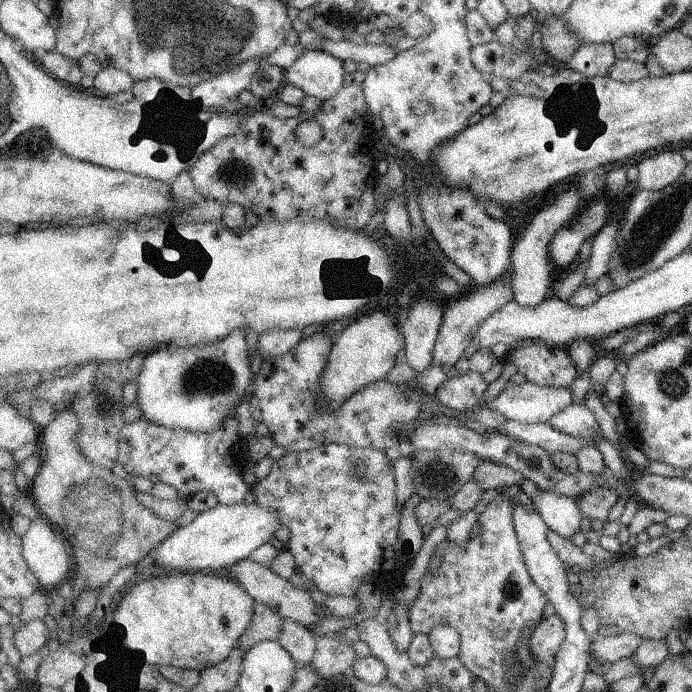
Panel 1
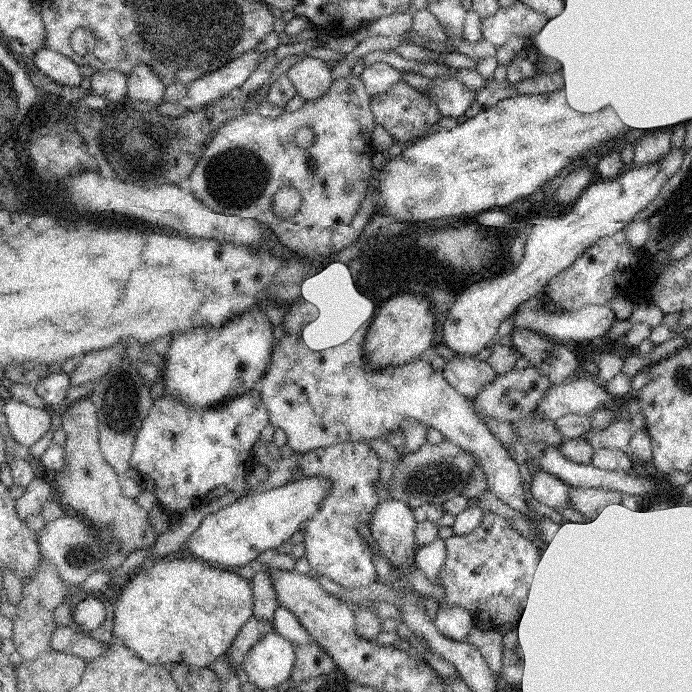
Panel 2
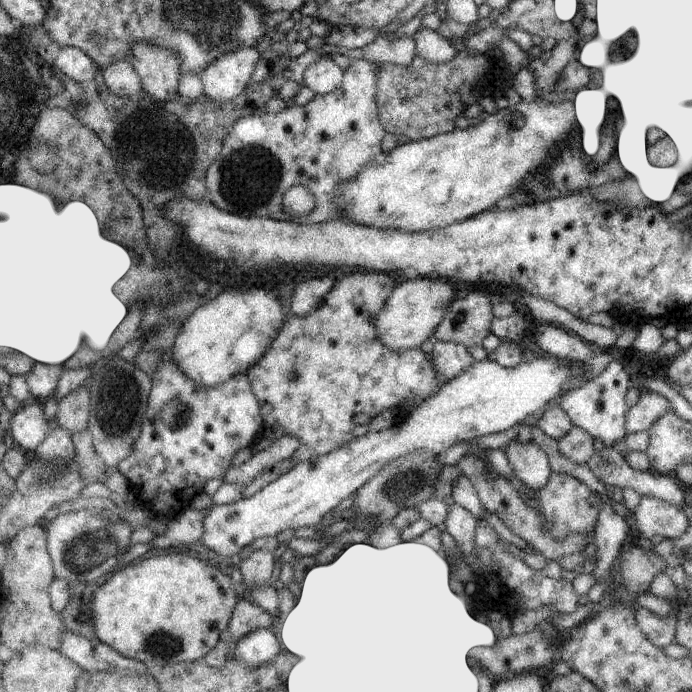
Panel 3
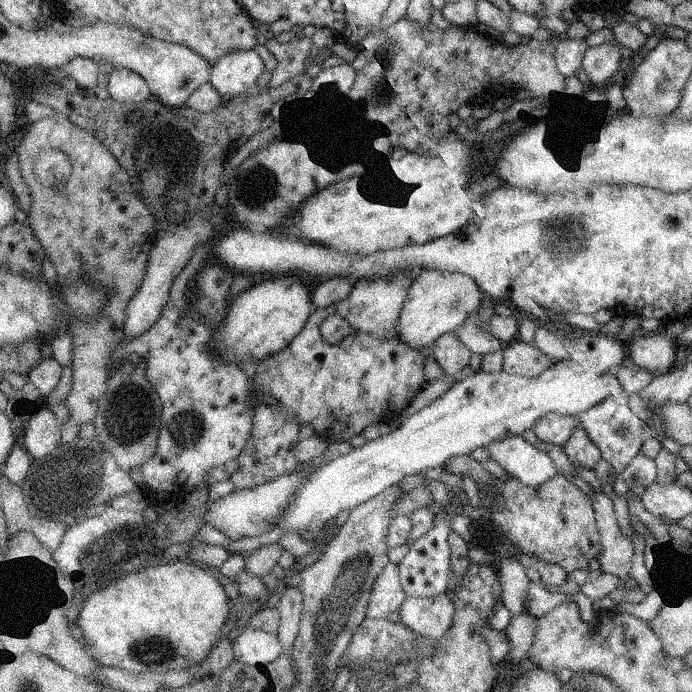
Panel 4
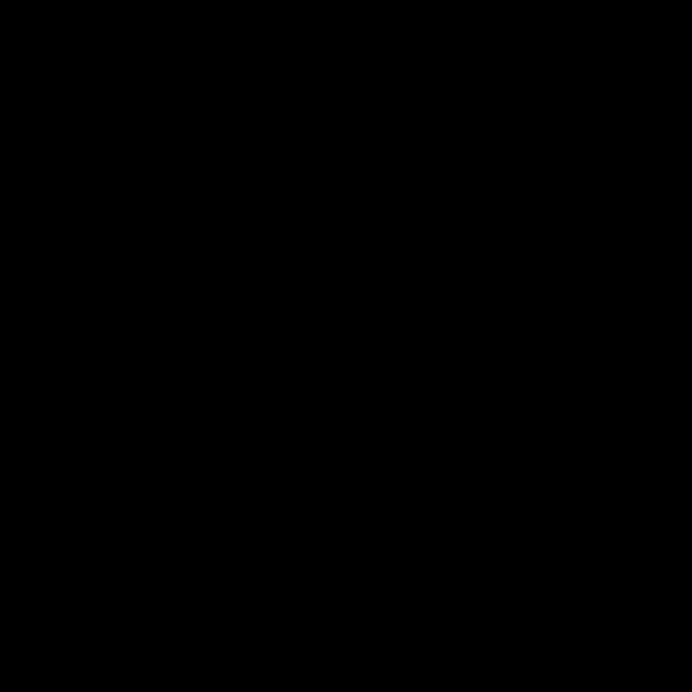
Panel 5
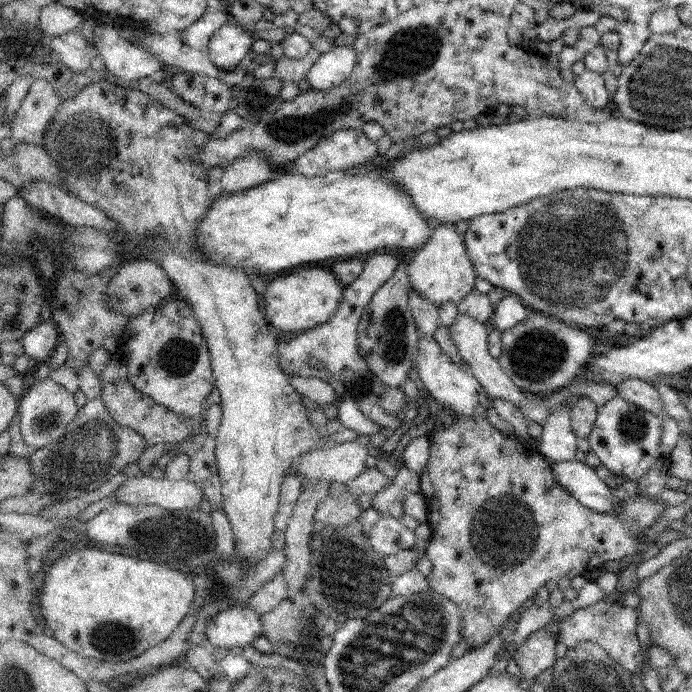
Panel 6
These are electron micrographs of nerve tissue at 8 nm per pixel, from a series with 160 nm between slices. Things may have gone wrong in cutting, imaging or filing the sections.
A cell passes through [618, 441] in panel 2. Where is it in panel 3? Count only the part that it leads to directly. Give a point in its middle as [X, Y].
[645, 414]

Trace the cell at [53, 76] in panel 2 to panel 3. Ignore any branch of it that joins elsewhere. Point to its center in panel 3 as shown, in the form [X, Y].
[71, 62]

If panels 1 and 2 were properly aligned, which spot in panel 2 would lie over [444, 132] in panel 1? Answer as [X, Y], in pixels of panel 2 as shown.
[436, 132]

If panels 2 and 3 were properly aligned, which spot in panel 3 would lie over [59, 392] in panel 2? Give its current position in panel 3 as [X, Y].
[51, 392]

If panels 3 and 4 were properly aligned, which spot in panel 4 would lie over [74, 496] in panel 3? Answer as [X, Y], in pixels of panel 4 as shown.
[81, 505]

